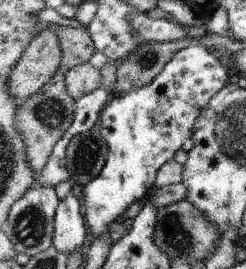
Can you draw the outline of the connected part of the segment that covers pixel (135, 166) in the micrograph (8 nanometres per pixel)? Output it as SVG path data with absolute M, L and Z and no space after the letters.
M196 41L193 45L179 50L150 84L121 94L102 109L99 116L101 124L99 129L108 145L108 156L98 177L92 179L83 190L84 200L82 202L85 221L94 231L96 238L104 234L110 223L116 223L116 219L132 203L148 197L150 189L154 189L158 169L174 158L174 153L179 152L186 139L193 137L200 113L203 113L209 102L220 93L222 85L228 83L226 69L222 69L218 59L204 45L198 44Z

